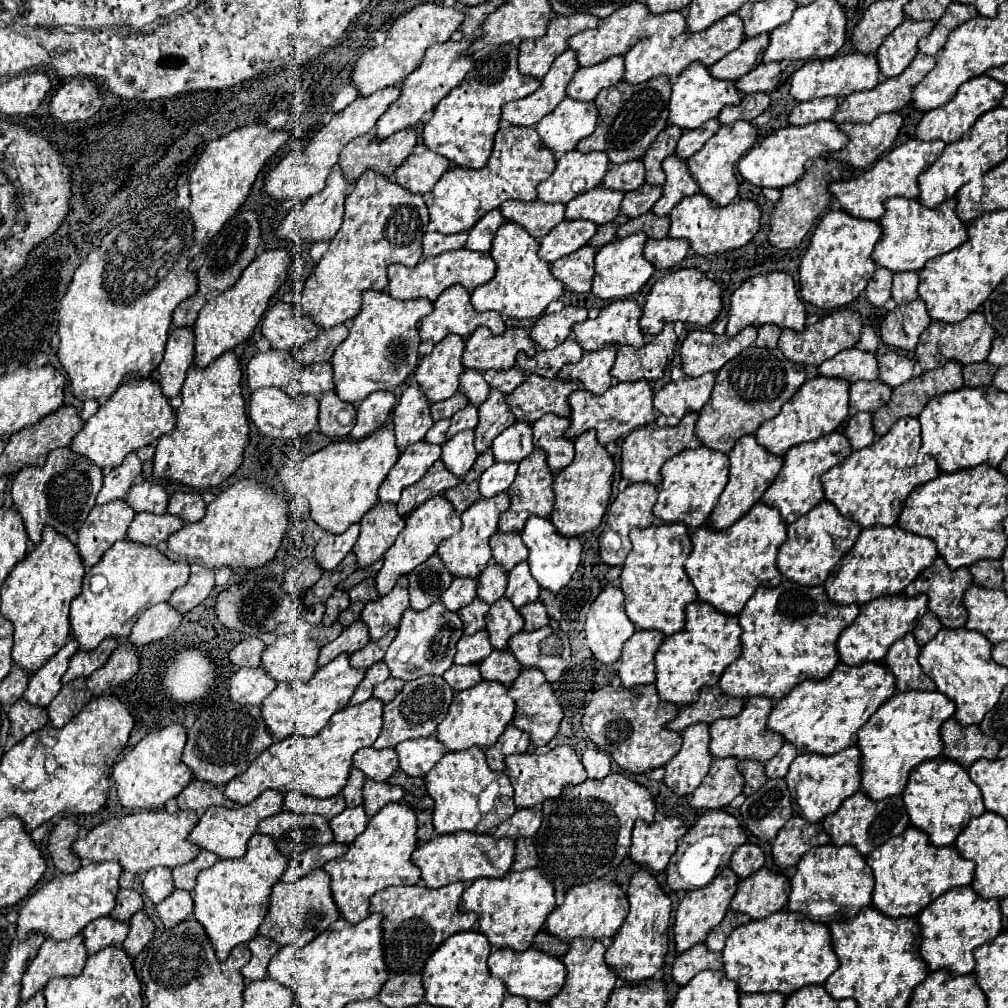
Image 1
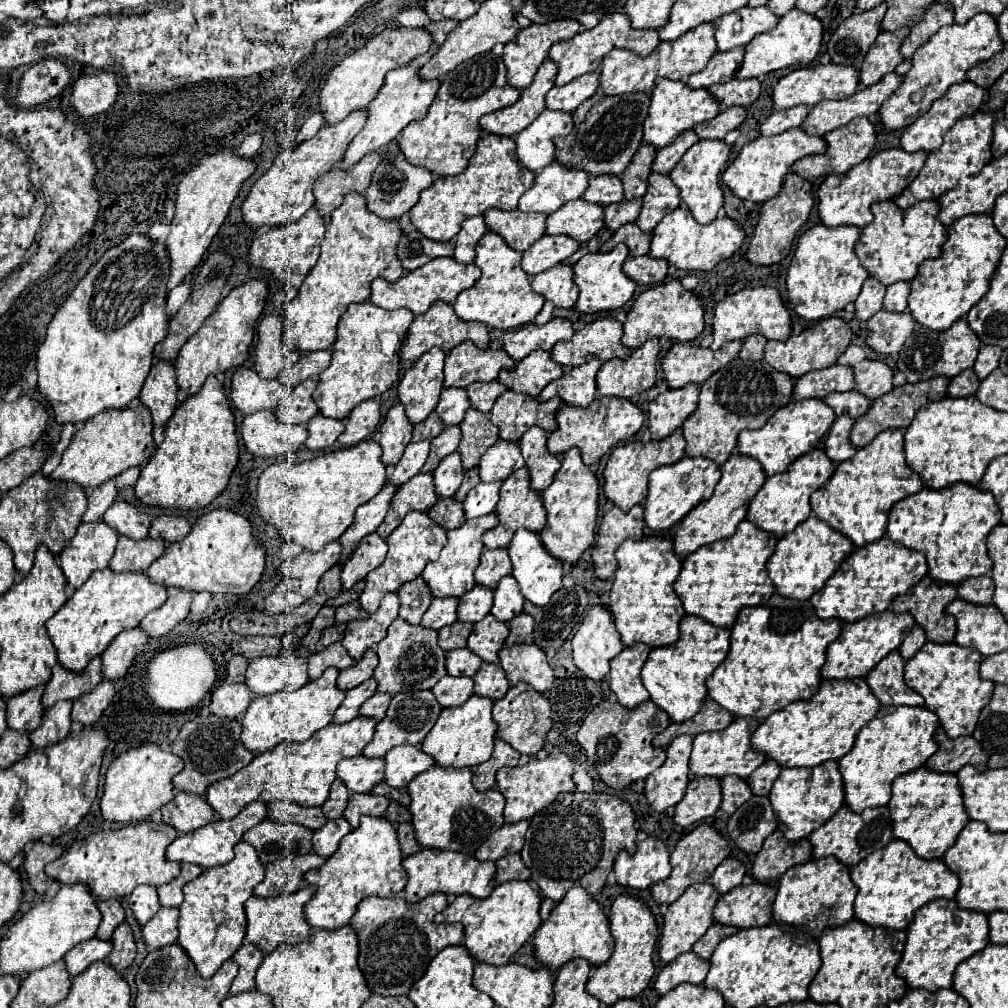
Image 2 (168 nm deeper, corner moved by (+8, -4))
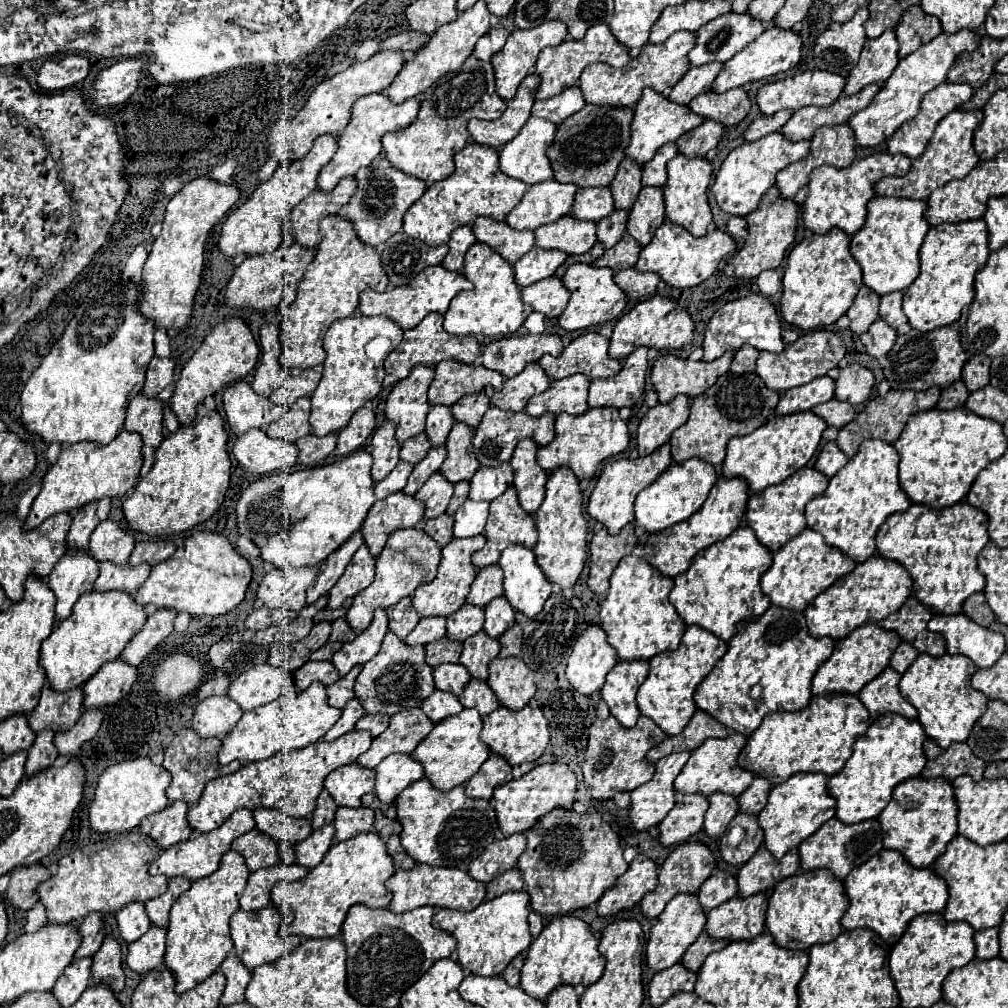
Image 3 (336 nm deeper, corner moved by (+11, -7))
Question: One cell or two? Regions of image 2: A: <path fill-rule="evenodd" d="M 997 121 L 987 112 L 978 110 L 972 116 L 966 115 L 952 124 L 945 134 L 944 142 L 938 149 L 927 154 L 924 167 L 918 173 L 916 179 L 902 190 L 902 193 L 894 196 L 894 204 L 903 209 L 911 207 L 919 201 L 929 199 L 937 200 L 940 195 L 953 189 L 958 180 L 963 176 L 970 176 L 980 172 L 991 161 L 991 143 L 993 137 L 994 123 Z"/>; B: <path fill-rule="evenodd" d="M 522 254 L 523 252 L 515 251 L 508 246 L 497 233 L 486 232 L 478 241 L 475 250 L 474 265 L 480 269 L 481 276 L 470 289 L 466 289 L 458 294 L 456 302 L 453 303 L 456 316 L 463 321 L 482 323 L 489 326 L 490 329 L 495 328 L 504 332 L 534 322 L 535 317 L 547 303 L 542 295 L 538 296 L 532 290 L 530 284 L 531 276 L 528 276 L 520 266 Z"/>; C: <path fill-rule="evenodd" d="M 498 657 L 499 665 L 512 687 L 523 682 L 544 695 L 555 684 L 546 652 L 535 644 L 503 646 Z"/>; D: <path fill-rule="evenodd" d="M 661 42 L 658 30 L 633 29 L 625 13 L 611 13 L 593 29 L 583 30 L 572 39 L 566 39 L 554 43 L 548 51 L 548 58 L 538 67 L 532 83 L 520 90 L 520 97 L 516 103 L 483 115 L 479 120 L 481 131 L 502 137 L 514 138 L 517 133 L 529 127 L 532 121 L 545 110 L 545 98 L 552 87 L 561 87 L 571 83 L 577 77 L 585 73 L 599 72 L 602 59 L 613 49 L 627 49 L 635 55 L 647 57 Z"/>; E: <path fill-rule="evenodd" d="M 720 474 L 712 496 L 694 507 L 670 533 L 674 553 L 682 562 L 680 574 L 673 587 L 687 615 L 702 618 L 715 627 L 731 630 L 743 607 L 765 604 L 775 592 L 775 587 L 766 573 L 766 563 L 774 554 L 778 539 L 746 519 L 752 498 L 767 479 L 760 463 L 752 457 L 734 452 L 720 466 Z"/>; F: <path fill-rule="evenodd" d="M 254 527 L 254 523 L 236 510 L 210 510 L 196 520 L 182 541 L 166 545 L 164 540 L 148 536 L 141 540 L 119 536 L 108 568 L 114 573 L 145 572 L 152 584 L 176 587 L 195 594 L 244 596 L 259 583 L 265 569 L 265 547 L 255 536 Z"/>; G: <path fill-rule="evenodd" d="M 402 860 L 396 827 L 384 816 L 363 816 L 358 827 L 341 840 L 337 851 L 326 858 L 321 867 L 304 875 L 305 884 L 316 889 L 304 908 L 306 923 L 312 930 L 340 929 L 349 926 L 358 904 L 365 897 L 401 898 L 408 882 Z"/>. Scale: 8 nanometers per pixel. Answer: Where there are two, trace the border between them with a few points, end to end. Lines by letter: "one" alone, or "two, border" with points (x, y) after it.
A: one
B: one
C: one
D: two, border (547, 59), (549, 58), (557, 68), (553, 80), (555, 85)
E: two, border (745, 519), (735, 528), (731, 535), (700, 546), (683, 562)
F: two, border (166, 545), (160, 556), (144, 571)
G: one

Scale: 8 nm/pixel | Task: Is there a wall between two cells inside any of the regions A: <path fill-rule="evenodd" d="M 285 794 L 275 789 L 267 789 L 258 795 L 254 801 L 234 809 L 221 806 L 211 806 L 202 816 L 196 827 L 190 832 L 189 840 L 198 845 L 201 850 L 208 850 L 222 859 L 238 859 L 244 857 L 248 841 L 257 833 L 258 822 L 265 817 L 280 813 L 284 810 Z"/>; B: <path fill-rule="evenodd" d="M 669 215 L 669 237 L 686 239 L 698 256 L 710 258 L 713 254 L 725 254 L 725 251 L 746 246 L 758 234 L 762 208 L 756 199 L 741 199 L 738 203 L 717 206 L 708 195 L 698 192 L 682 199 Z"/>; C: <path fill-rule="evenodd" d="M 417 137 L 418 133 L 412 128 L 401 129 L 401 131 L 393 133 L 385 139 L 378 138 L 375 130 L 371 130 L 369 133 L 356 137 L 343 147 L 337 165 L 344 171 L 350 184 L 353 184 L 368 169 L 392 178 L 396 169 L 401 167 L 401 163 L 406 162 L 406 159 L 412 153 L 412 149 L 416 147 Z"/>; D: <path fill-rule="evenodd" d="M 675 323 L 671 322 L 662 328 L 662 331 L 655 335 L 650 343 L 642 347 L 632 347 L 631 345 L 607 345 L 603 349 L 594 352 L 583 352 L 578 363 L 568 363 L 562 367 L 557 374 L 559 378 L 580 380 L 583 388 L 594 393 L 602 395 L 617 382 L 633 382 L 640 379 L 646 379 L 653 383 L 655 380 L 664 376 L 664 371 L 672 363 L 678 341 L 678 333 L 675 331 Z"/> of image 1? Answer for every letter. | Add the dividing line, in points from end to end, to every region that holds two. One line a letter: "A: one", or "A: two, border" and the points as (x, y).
A: one
B: one
C: one
D: two, border (617, 346), (615, 359), (609, 371), (614, 380)

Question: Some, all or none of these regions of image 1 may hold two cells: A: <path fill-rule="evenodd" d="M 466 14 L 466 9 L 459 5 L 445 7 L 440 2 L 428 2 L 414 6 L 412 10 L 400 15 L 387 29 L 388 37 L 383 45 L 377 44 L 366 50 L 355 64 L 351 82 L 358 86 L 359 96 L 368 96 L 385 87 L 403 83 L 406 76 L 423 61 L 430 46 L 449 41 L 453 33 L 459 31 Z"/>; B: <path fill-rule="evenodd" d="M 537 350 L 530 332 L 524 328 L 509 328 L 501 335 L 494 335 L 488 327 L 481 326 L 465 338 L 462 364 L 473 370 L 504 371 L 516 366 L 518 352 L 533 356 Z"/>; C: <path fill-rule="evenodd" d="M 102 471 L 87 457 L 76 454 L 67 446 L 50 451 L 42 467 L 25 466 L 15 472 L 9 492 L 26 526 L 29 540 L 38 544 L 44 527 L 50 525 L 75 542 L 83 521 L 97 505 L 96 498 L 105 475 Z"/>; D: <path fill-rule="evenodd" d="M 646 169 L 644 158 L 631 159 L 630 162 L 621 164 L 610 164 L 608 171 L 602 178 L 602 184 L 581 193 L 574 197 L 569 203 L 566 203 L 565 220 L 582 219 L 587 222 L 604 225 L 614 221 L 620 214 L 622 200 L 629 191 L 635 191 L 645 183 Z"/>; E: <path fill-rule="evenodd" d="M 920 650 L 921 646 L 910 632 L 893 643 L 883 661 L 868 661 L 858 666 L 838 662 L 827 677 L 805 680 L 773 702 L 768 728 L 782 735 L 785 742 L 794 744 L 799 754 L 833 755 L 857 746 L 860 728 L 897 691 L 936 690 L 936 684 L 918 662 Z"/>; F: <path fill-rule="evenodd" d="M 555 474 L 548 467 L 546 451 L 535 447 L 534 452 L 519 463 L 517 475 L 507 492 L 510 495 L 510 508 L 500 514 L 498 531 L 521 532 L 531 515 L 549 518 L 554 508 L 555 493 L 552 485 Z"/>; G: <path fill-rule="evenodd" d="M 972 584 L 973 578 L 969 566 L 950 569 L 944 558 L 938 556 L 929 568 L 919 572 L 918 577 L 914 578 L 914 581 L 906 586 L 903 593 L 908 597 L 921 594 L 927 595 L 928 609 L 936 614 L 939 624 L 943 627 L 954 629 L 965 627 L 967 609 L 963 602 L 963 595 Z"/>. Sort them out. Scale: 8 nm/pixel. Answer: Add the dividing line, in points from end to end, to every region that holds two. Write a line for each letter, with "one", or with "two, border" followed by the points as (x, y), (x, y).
A: one
B: one
C: one
D: two, border (602, 183), (608, 188), (626, 192)
E: two, border (884, 661), (885, 665), (894, 675), (894, 684), (897, 690)
F: one
G: one

